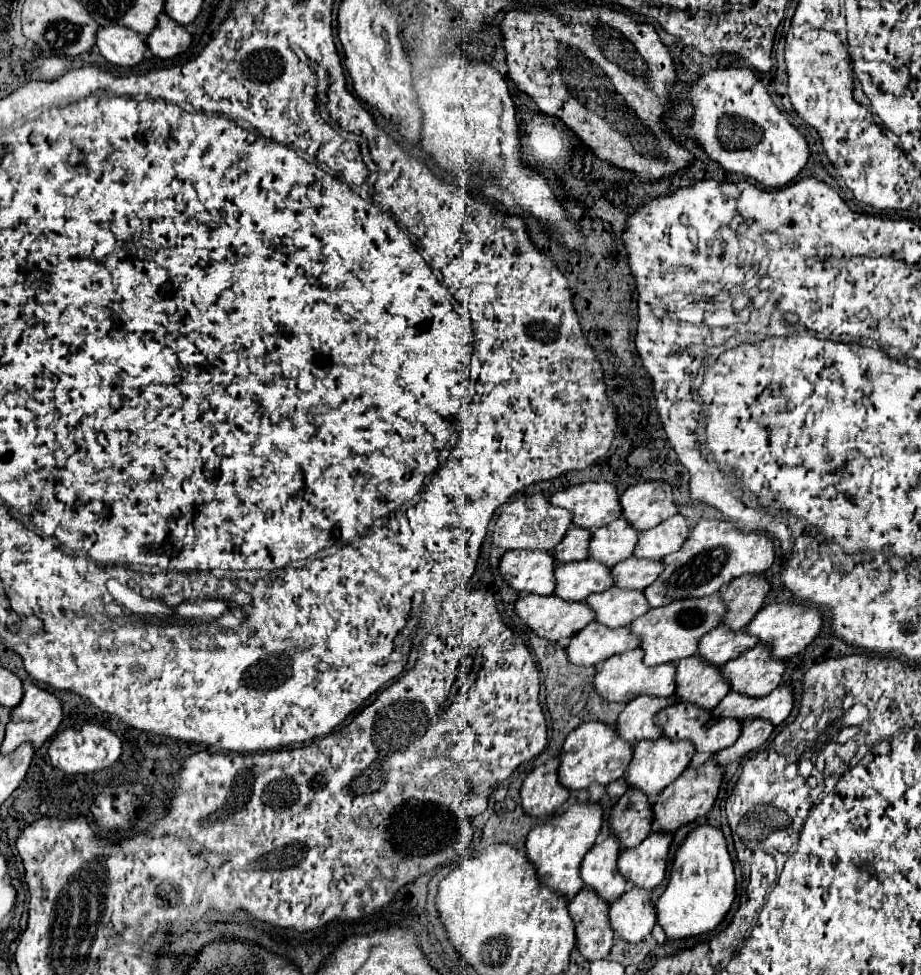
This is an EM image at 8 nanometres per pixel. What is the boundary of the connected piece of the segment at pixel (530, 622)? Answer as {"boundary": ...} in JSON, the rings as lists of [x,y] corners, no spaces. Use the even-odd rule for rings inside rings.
{"boundary":[[[520,595],[516,601],[516,615],[538,635],[548,641],[572,637],[594,621],[594,611],[582,601],[564,601],[548,595]]]}

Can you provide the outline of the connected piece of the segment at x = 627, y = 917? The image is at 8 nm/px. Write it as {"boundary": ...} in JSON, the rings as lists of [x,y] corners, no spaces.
{"boundary":[[[628,889],[610,905],[610,925],[626,943],[640,943],[652,933],[656,923],[656,909],[650,893],[642,889]]]}

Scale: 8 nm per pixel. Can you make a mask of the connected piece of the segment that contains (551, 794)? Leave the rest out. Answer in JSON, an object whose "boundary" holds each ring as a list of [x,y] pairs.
{"boundary":[[[550,759],[536,767],[522,783],[520,797],[524,813],[530,817],[554,815],[566,801],[568,789],[558,783],[558,759]]]}

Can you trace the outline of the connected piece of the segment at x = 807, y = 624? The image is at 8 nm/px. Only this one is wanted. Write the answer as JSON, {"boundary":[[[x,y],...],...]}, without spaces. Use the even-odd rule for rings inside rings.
{"boundary":[[[772,603],[762,607],[756,617],[746,625],[746,633],[758,637],[762,645],[770,649],[770,655],[774,659],[788,659],[796,653],[800,653],[822,629],[822,615],[816,609],[794,605],[794,603]]]}

